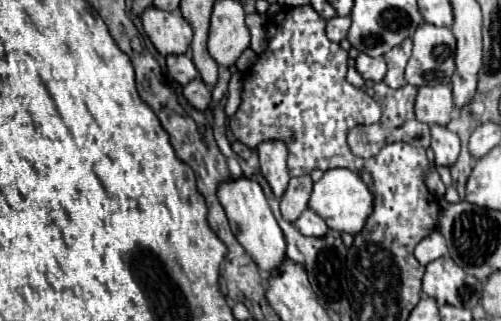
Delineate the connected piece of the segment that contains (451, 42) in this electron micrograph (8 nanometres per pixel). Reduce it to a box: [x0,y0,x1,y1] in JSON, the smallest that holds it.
[405,24,457,86]

